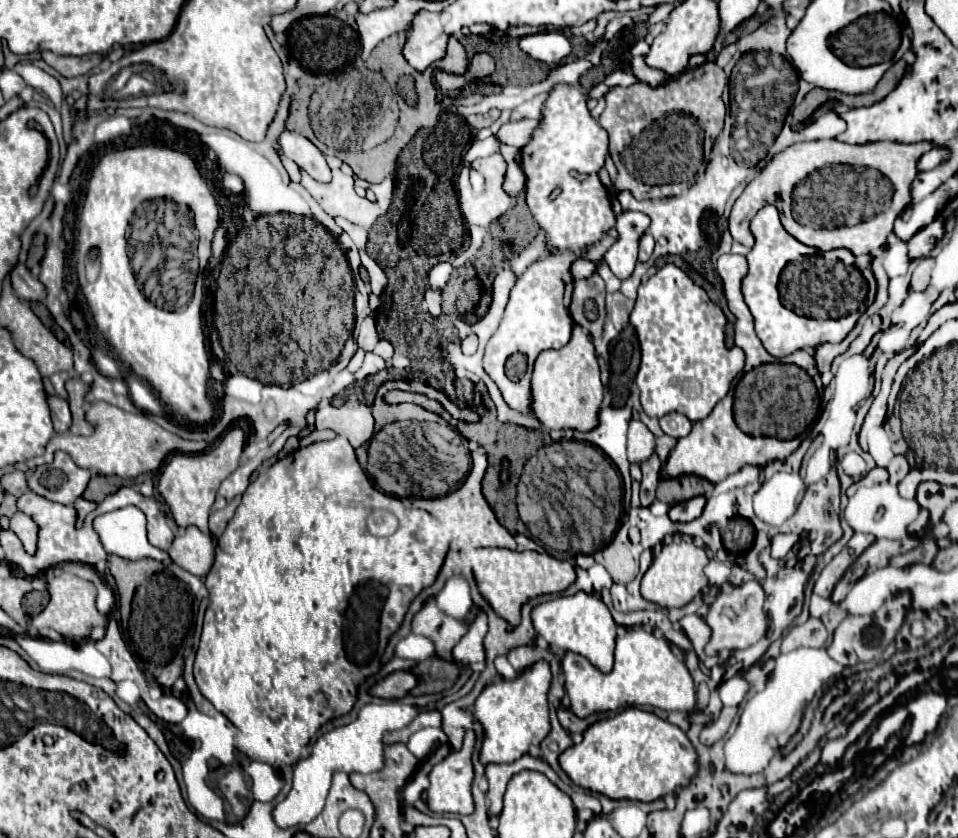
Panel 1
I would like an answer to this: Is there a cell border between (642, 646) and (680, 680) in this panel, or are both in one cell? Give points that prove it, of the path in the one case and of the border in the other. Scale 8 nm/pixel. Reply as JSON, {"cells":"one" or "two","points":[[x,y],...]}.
{"cells":"one","points":[[642,647]]}

